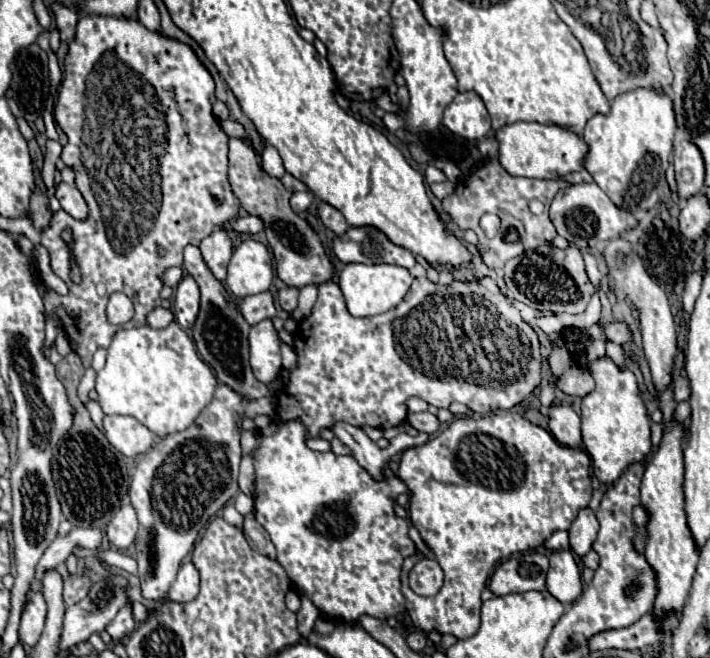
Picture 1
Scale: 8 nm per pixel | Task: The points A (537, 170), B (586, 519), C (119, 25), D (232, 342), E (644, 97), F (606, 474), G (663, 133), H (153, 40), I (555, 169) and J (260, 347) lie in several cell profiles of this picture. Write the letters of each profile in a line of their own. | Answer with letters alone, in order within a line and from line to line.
A I
B
C H
D
E G
F
J

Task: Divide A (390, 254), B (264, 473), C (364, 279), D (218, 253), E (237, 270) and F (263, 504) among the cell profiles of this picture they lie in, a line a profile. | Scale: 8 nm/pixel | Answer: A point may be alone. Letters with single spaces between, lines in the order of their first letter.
A
B F
C
D
E

